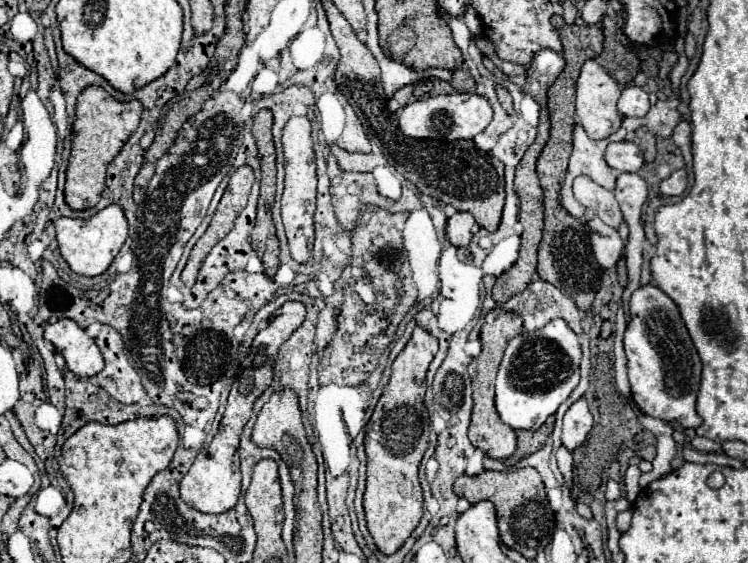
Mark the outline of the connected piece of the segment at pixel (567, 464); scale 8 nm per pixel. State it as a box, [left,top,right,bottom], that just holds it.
[556,445,572,487]

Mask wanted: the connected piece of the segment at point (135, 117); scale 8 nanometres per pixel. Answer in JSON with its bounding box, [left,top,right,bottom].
[66,87,142,211]

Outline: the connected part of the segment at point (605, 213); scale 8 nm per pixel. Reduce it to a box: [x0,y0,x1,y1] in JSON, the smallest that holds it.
[574,175,624,229]

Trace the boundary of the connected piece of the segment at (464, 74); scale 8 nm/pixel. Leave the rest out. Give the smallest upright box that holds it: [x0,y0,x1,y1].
[452,67,476,93]

